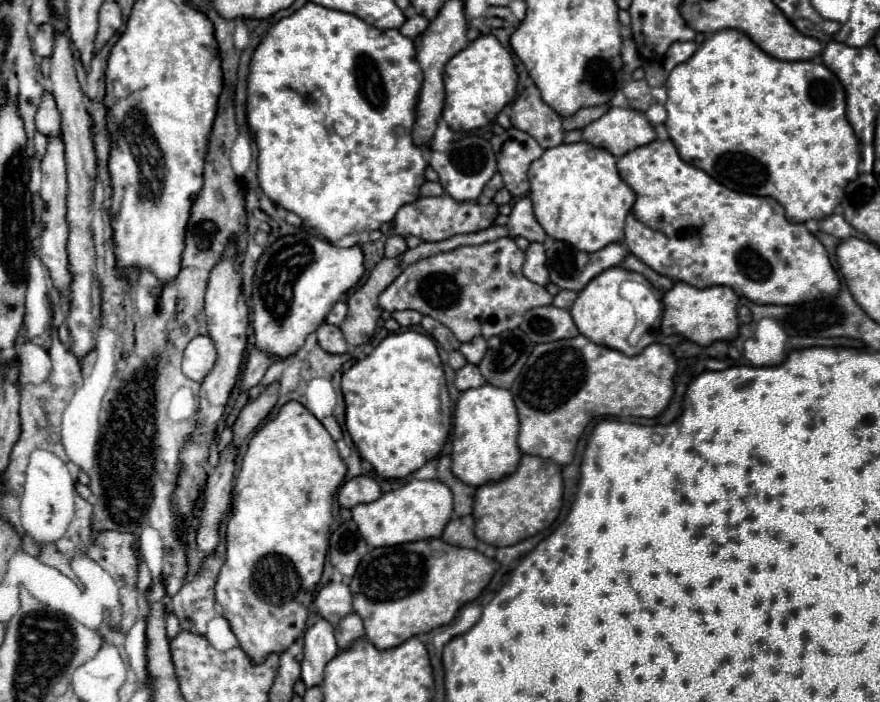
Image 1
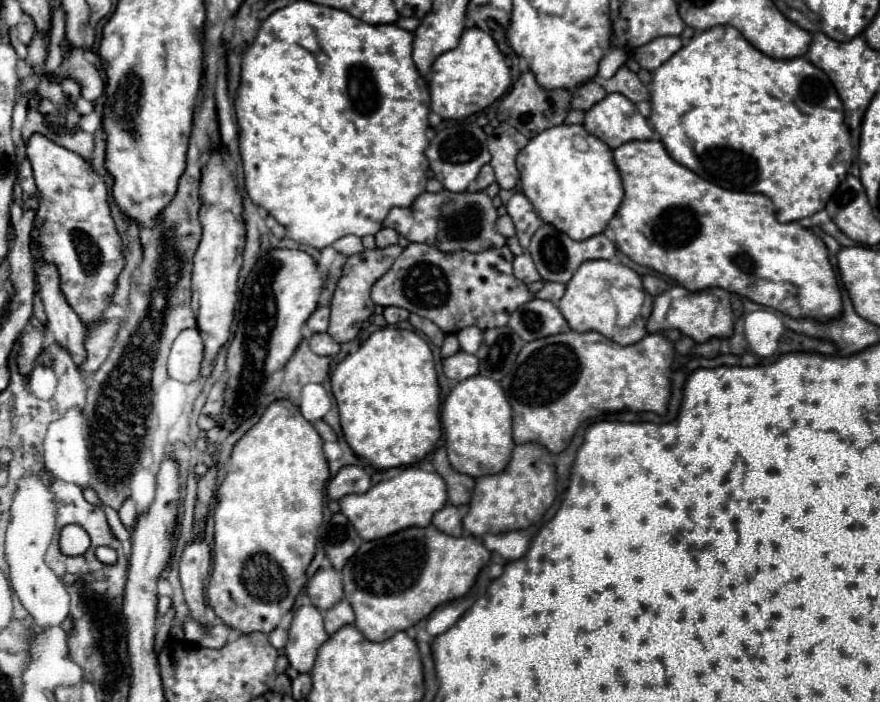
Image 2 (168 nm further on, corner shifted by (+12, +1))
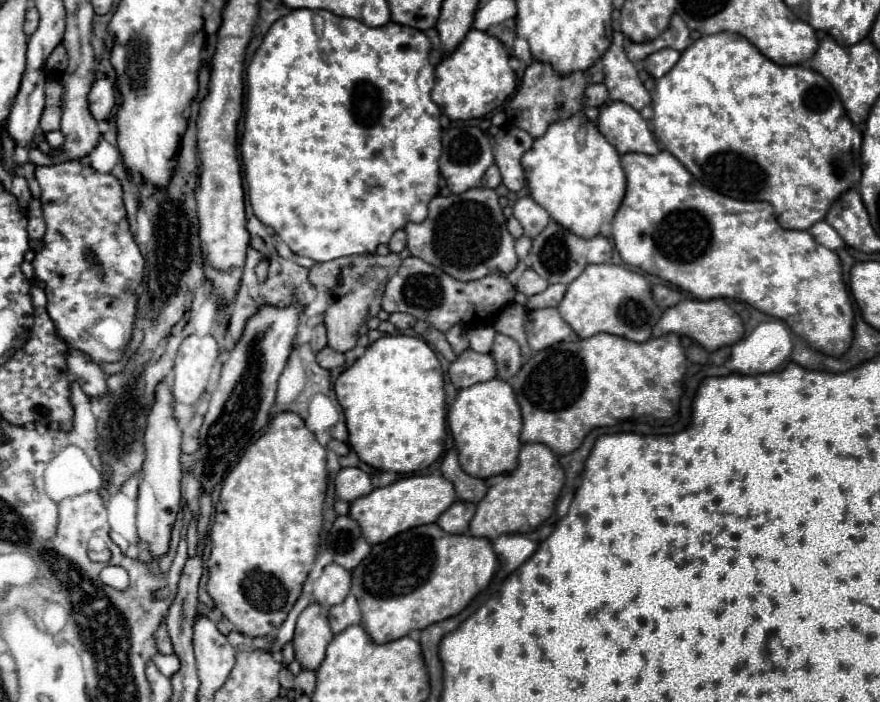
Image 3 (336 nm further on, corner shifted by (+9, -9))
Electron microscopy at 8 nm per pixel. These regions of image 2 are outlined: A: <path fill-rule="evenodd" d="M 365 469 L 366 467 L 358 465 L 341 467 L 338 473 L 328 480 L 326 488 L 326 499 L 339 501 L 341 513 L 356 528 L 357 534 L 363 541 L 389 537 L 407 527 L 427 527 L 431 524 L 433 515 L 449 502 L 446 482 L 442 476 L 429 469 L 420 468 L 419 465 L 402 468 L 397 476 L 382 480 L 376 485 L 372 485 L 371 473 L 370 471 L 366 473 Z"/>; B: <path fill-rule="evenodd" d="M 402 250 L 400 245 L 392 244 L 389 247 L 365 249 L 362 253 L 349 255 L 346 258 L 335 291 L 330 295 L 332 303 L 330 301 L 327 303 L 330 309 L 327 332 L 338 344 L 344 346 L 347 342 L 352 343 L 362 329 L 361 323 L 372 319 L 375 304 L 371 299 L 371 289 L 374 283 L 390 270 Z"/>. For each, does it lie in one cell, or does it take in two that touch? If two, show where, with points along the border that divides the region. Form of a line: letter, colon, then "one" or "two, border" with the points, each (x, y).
A: two, border (373, 485), (363, 492), (346, 494), (338, 500)
B: one

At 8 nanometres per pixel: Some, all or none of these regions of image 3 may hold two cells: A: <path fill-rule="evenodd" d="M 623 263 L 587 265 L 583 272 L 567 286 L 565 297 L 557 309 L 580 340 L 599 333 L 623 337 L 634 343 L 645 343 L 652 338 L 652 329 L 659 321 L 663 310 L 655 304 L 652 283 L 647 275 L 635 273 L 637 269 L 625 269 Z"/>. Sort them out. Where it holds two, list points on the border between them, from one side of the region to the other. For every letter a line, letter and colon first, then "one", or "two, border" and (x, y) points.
A: one

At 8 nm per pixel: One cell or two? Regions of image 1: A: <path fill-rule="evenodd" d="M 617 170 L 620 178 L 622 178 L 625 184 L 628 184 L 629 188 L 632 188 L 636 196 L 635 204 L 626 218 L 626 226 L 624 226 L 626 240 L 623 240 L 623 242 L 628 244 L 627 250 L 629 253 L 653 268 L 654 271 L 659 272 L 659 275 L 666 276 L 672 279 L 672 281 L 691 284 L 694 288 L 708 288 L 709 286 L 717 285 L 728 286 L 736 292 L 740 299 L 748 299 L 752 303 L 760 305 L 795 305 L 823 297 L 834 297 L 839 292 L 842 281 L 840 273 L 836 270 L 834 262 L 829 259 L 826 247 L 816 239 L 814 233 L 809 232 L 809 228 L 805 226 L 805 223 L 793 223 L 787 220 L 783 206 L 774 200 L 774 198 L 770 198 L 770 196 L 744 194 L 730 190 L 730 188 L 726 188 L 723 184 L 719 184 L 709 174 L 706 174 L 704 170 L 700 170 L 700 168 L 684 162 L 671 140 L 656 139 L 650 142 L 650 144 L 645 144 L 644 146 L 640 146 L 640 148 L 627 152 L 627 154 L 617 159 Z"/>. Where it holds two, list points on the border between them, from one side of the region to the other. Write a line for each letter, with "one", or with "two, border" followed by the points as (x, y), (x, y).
A: one

